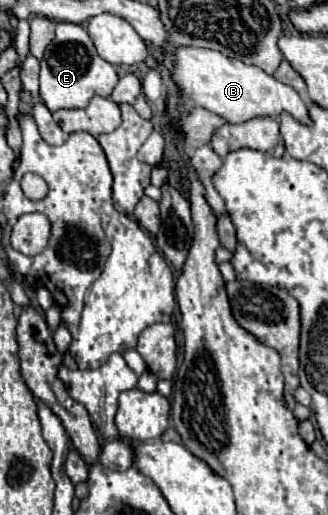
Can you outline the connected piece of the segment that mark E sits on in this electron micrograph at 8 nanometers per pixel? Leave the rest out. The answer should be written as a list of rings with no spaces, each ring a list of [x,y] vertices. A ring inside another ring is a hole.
[[[56,23],[56,39],[46,47],[40,61],[40,97],[44,105],[52,113],[58,109],[84,109],[94,95],[110,97],[116,83],[118,73],[96,53],[86,29],[76,23]]]

